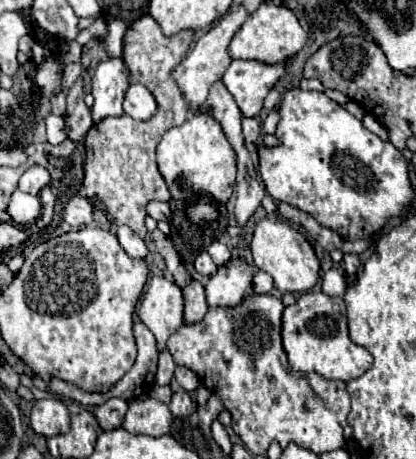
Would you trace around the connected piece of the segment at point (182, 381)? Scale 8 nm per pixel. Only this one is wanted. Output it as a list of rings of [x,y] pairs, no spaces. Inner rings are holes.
[[[179,366],[179,368],[175,370],[175,380],[177,380],[177,384],[179,384],[183,390],[187,390],[187,392],[193,392],[193,390],[199,386],[197,376],[195,376],[189,368],[185,368],[185,366]]]

